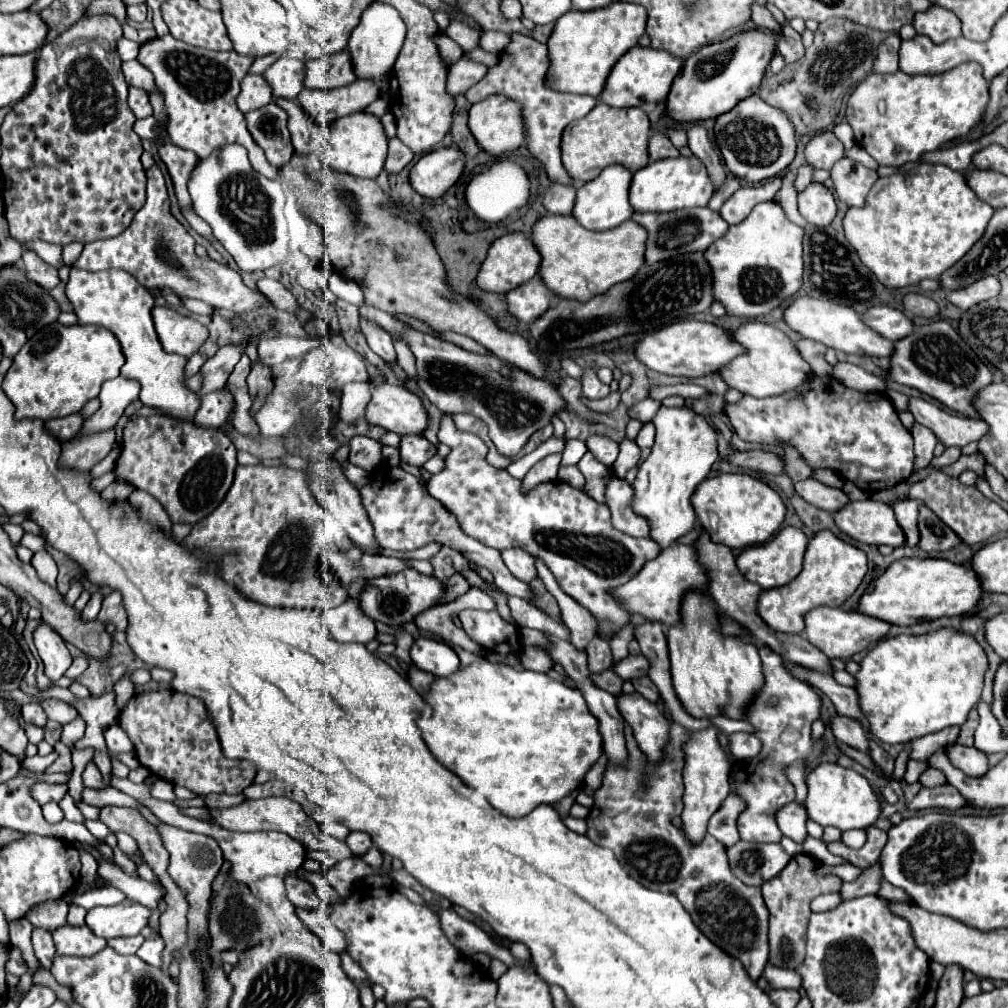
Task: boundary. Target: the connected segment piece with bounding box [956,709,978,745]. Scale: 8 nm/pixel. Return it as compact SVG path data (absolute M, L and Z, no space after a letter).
M972 709L970 715L968 715L968 721L960 727L960 735L958 735L956 743L960 743L960 745L972 745L974 743L976 725L978 725L978 713L976 713L976 709Z

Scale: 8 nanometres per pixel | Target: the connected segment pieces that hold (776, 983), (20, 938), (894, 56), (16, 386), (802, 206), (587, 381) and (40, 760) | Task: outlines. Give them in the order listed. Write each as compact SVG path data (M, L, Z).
M766 965L764 977L770 981L770 987L788 987L788 989L800 989L800 977L794 975L794 971L786 971L774 965Z
M28 919L12 921L10 923L10 943L16 945L22 951L30 969L34 969L34 967L38 967L38 961L34 957L34 949L32 949L32 943L30 943L30 929L34 929L34 927Z
M890 35L884 39L884 43L878 49L874 73L896 73L898 71L898 49L900 49L900 37Z
M50 323L30 337L8 369L2 391L14 403L16 419L54 419L78 413L88 399L98 397L106 379L118 377L124 355L116 337L100 325Z
M810 183L798 195L798 211L810 225L826 227L836 217L834 195L822 183Z
M586 367L582 377L580 377L580 383L582 383L582 393L586 399L602 399L610 393L610 387L604 385L598 377L596 377L596 371L592 367Z
M52 751L50 755L46 755L46 757L42 757L42 755L28 757L28 759L22 761L22 767L30 769L30 771L44 771L46 767L50 767L50 765L56 761L56 757L58 756L59 754L56 751Z

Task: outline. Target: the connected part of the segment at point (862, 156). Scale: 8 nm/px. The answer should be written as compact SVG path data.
M854 145L848 153L846 153L848 157L852 157L852 159L856 159L858 163L862 163L864 167L870 167L870 169L878 169L878 163L862 149L862 147L858 147L858 145Z

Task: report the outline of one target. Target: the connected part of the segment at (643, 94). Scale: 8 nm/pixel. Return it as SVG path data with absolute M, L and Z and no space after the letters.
M634 45L628 53L624 53L620 57L620 61L616 61L614 69L610 71L604 91L600 93L600 101L616 107L616 109L624 109L624 107L640 107L644 103L650 101L662 101L668 97L670 87L674 77L678 75L682 67L682 59L668 53L668 51L660 51L660 49L652 49L652 47L640 47Z

